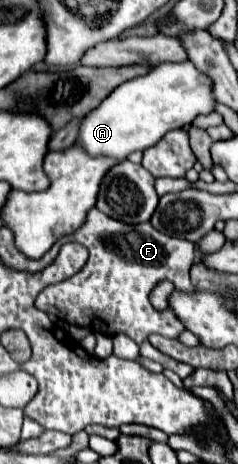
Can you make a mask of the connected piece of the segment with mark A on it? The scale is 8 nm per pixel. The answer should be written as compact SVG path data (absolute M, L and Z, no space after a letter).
M189 60L165 62L155 66L149 74L117 86L101 106L81 122L77 144L85 146L89 154L105 154L121 160L135 150L155 146L167 132L187 128L197 116L211 114L213 110L215 96L211 78L199 72Z

